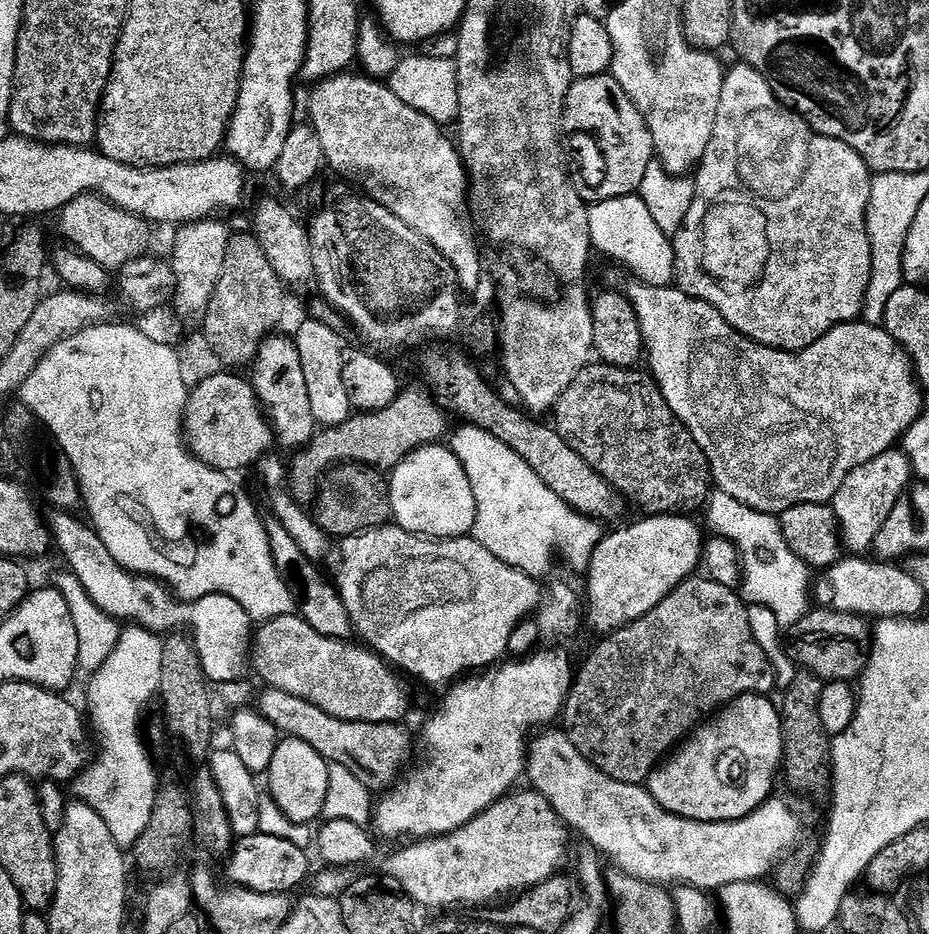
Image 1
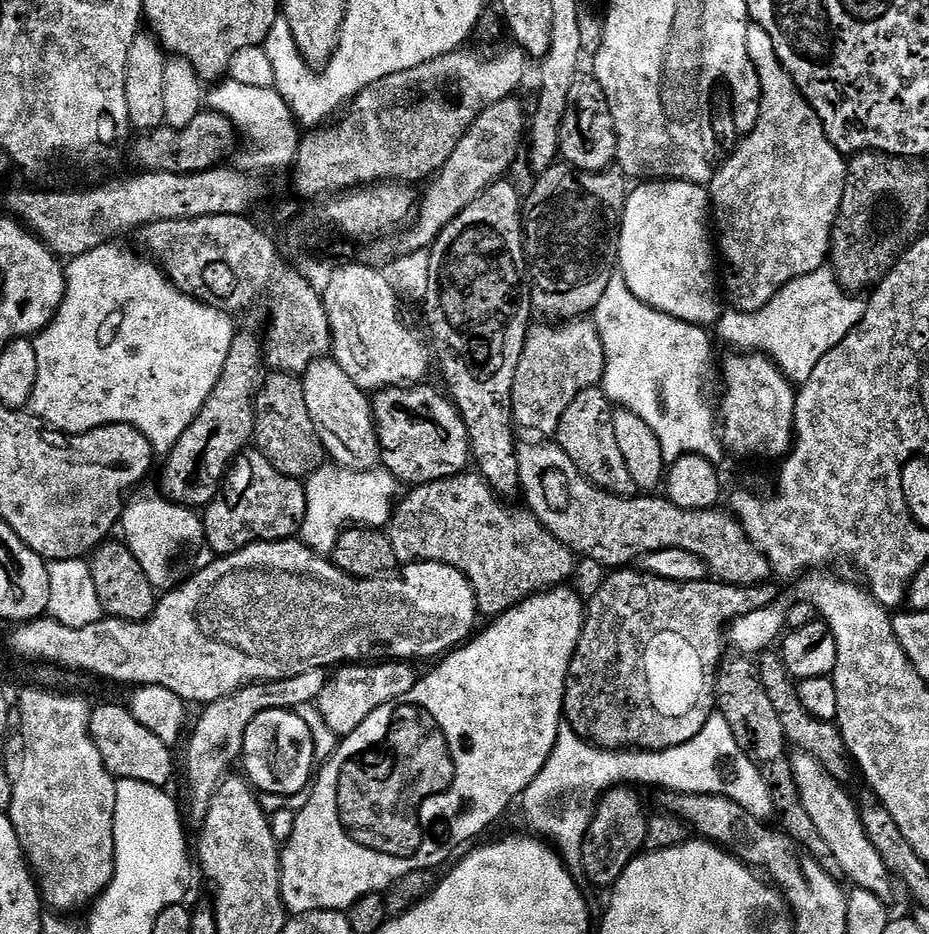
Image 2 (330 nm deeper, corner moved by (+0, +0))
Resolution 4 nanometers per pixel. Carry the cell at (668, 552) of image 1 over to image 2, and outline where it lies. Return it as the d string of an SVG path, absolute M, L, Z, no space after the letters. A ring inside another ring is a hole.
M557 586L547 592L540 592L529 600L523 600L521 604L515 604L509 612L495 617L485 632L477 631L467 642L447 653L429 676L421 675L410 694L402 694L391 711L389 706L378 706L378 710L374 710L374 714L370 714L370 718L366 718L358 730L339 741L336 752L319 769L307 793L309 796L304 809L296 812L293 836L283 845L280 854L280 885L284 907L289 913L301 916L317 910L347 910L354 902L358 902L358 898L368 896L371 892L383 893L394 882L398 882L398 878L406 878L406 874L414 870L439 869L439 864L446 863L467 840L482 835L512 803L515 805L521 799L554 750L564 720L564 691L568 671L578 646L578 638L584 629L586 615L585 601L580 601L579 594L568 587L572 586Z

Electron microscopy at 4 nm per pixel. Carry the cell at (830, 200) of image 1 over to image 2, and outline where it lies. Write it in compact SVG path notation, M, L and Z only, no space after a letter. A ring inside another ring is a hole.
M749 23L746 50L750 52L750 62L754 62L758 70L760 113L755 126L733 150L732 157L723 161L730 170L730 186L710 190L710 212L714 217L714 232L722 257L722 288L727 303L729 300L732 303L729 305L738 312L756 312L766 307L774 294L790 281L825 267L832 251L832 231L842 206L848 166L845 153L839 152L830 142L818 114L808 105L808 99L796 89L796 83L782 66L778 50L774 50L774 38L770 38L762 26Z

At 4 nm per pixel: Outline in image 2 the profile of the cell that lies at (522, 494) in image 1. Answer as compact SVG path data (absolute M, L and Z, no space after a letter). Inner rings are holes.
M332 462L325 463L309 475L304 485L307 506L300 540L308 548L327 556L336 548L340 533L349 526L387 527L395 511L400 490L399 480L388 469L377 466L370 471L353 471L341 469Z

